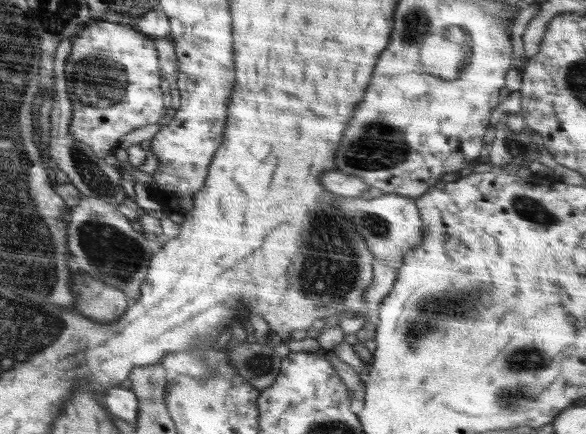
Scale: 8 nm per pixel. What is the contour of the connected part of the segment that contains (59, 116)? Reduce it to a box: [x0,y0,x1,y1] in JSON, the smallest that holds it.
[49,38,128,208]

